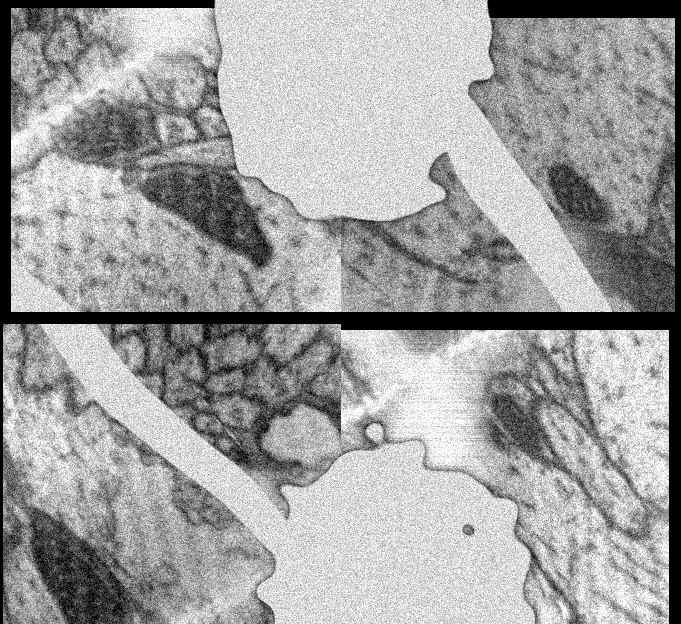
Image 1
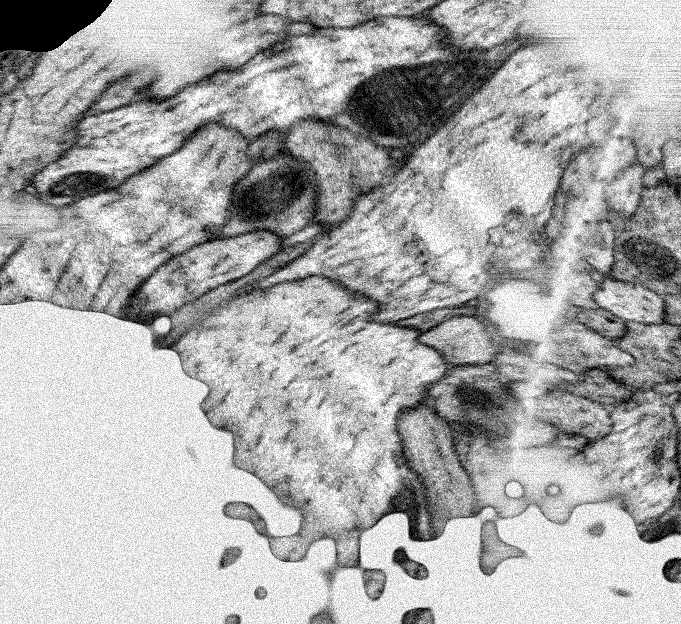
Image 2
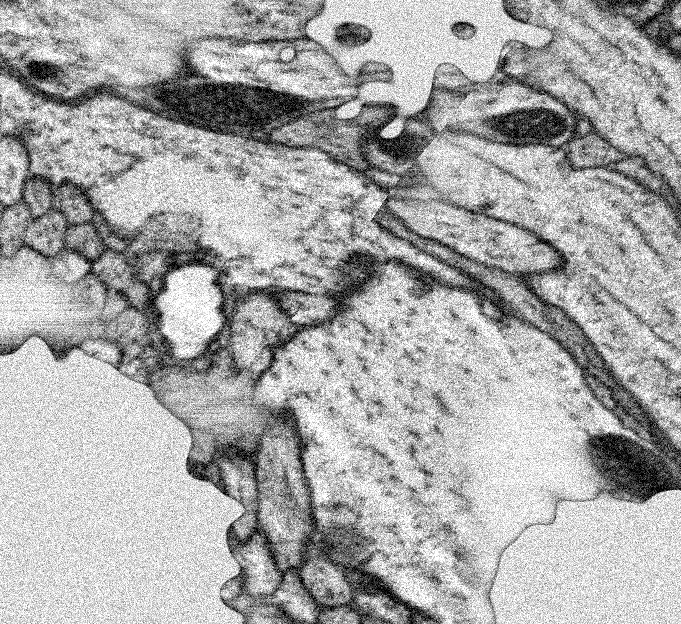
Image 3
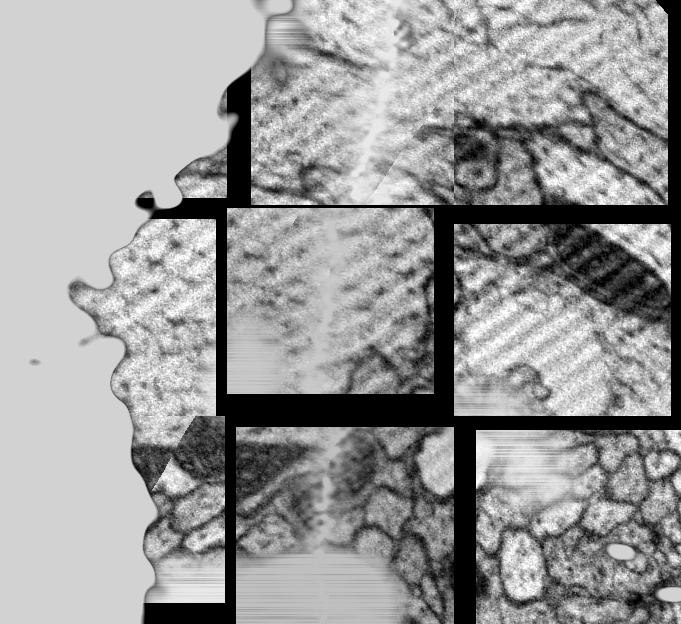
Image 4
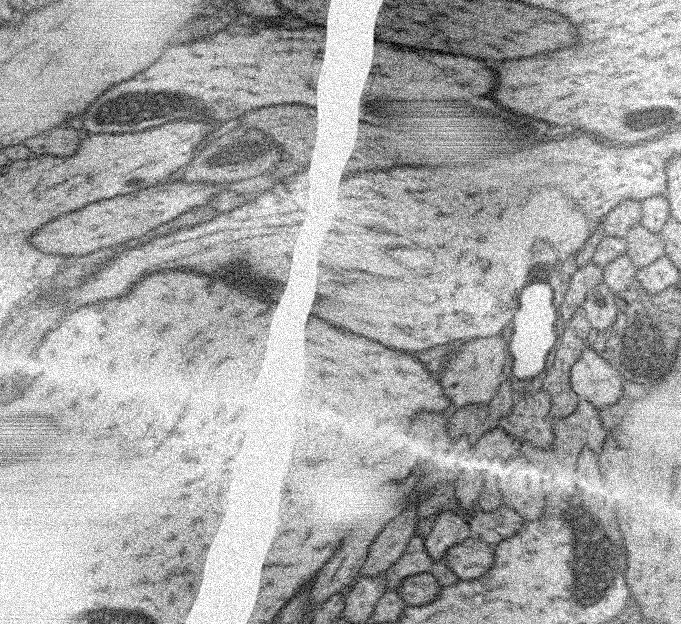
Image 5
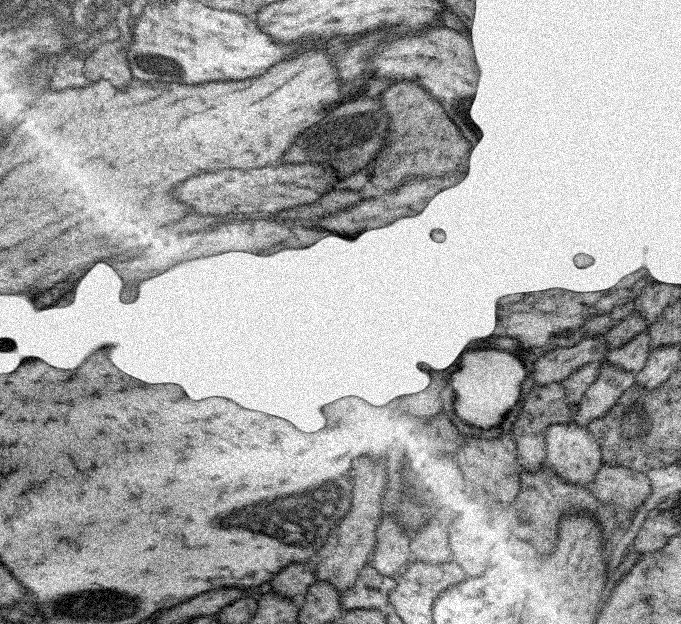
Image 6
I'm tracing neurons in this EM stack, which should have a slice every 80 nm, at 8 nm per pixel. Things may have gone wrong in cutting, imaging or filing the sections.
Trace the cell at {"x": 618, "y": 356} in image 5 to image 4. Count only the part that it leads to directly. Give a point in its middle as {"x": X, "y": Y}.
{"x": 597, "y": 566}

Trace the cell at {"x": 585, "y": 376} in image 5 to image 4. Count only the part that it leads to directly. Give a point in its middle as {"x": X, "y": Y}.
{"x": 525, "y": 579}

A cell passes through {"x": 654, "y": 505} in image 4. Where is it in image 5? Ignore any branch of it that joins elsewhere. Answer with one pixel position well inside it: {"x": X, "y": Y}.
{"x": 680, "y": 244}

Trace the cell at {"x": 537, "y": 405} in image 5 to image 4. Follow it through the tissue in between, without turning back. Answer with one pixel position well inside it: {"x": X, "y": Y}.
{"x": 436, "y": 525}

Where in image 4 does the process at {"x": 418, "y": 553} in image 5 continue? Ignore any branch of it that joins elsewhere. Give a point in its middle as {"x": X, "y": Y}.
{"x": 155, "y": 545}

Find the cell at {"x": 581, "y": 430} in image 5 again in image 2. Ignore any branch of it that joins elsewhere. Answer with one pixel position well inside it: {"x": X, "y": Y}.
{"x": 659, "y": 361}

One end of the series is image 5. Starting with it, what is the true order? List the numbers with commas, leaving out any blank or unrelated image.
5, 3, 2, 6, 1, 4

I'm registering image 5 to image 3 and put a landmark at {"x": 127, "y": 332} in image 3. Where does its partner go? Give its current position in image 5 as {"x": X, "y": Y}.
{"x": 572, "y": 357}

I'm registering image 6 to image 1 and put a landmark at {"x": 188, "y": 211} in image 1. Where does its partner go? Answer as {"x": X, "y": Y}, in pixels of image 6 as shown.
{"x": 297, "y": 496}

